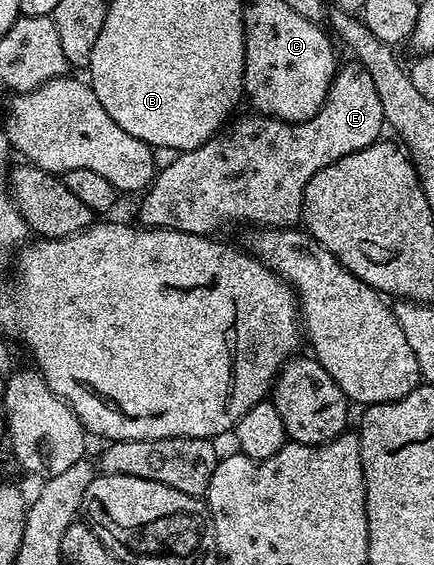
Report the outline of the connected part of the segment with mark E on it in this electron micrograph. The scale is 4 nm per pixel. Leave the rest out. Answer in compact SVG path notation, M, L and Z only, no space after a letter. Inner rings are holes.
M351 64L346 66L345 69L343 66L337 72L328 92L328 97L324 100L324 106L310 119L306 119L305 121L278 121L275 117L251 115L252 117L244 117L241 121L233 120L231 124L221 129L215 137L211 137L209 141L202 143L197 149L186 149L177 152L173 156L176 158L165 169L163 166L157 172L152 184L148 186L146 192L139 198L139 200L141 199L139 224L150 229L176 229L179 233L199 233L201 235L211 234L211 229L219 221L253 221L256 227L267 227L270 229L290 229L299 226L304 211L304 188L306 187L306 183L310 183L310 179L314 179L314 175L318 175L318 171L322 171L322 167L330 167L330 163L334 163L354 151L362 151L366 147L373 145L375 141L381 140L383 133L380 132L385 132L386 129L382 103L376 94L374 79L365 69L361 69L359 64Z

